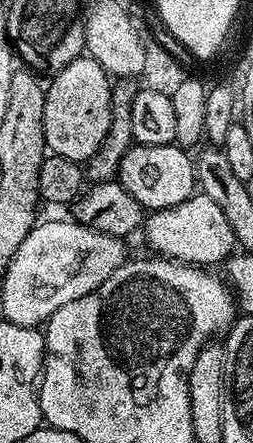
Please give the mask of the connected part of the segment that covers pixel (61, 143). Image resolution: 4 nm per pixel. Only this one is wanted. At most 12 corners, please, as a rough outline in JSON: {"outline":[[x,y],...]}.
{"outline":[[73,60],[46,87],[46,149],[80,164],[111,119],[112,79]]}

